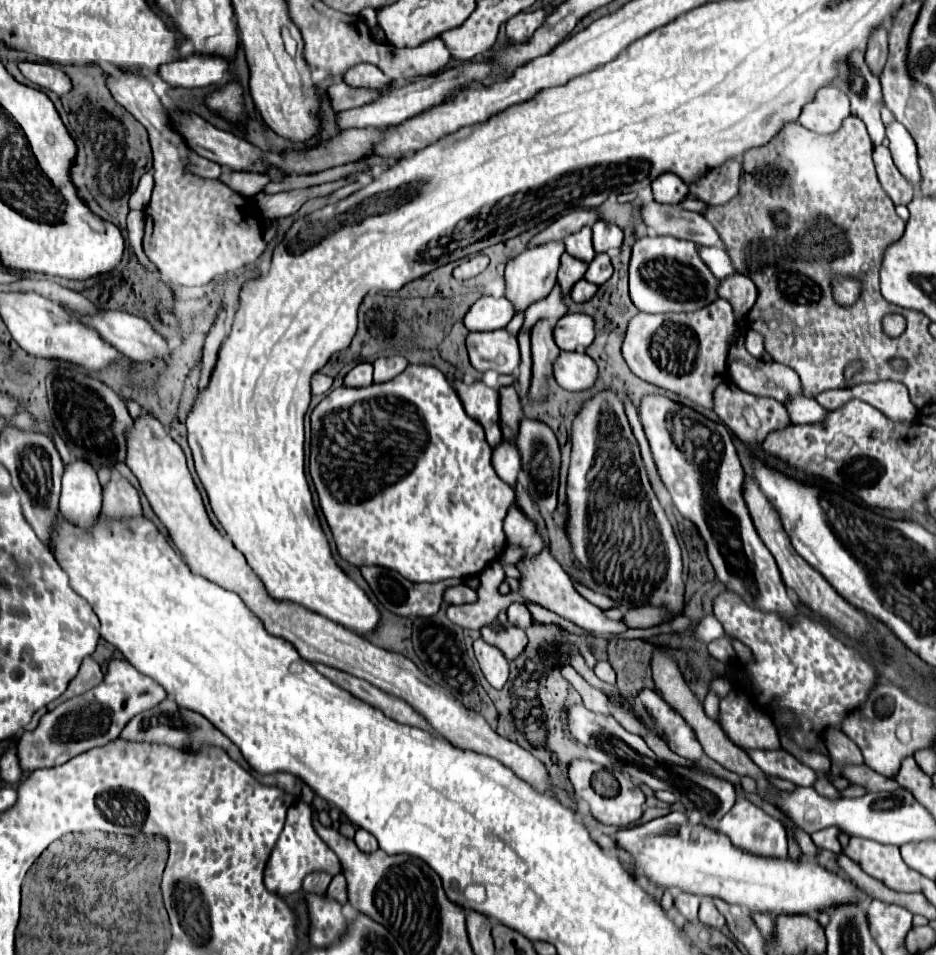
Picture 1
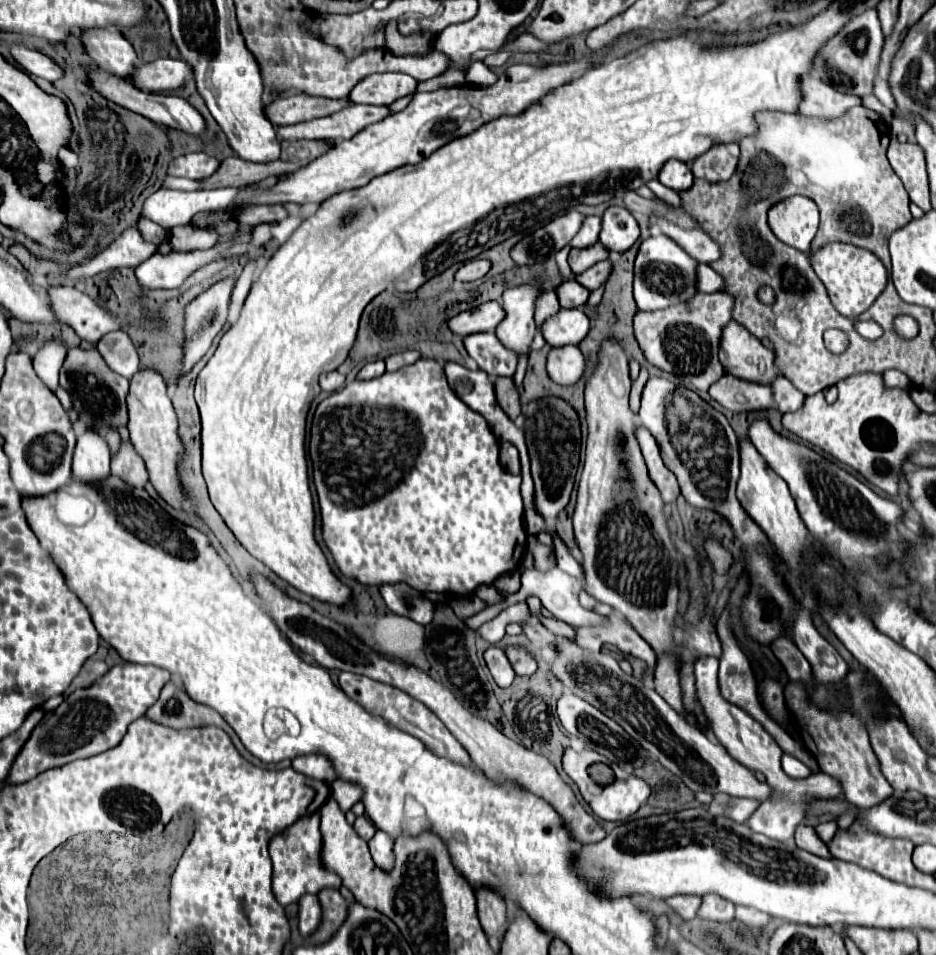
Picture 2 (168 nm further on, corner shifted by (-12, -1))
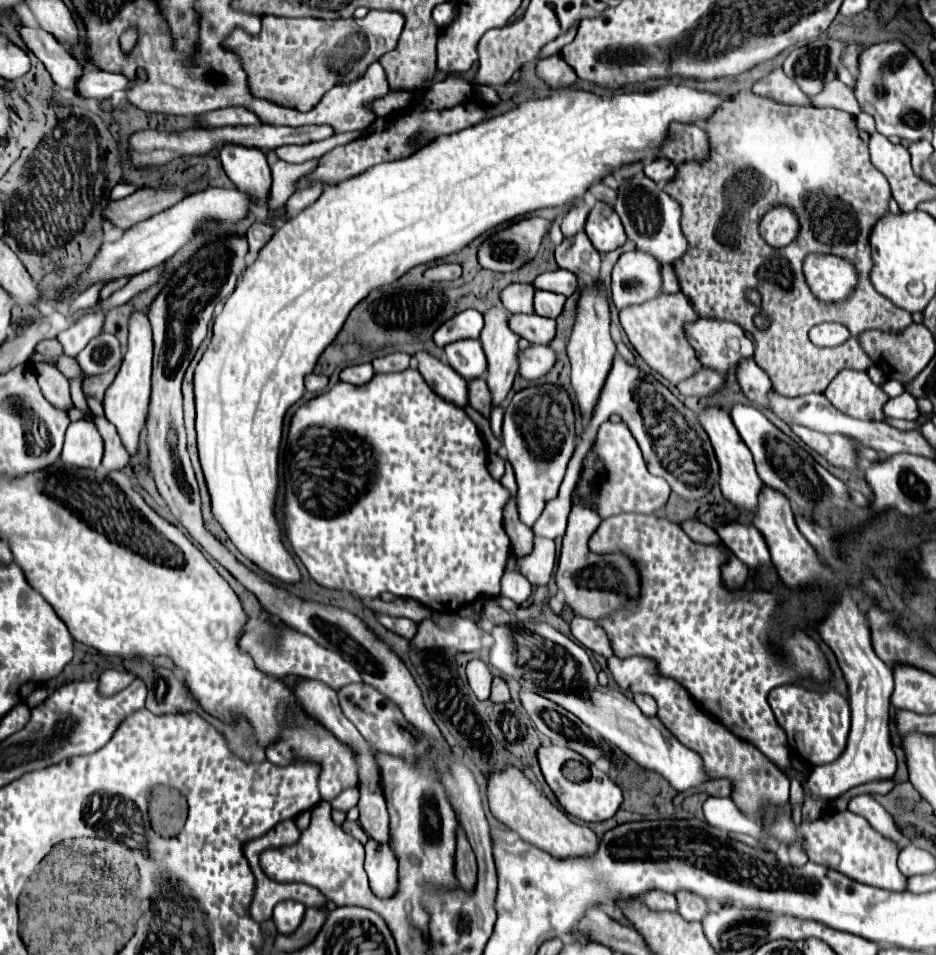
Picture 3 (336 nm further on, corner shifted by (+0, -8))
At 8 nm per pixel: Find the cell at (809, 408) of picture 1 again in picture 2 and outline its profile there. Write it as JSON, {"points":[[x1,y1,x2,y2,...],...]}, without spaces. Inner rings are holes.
{"points":[[778,377,774,383,772,383,772,391,774,391,774,399,776,399,776,405,782,413,790,413,790,411,798,411,804,401,806,401,806,395,802,395,786,377]]}

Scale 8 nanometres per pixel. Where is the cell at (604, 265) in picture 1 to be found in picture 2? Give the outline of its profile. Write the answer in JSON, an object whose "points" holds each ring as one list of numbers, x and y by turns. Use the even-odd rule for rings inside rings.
{"points":[[606,259,606,261,602,261,602,263,594,265,592,269,584,271,582,275,578,275,578,277,576,277,576,281,578,281,578,283,582,283,582,285,586,285,590,291,594,291,594,289,602,287,602,285,608,281,610,273,612,273,612,261,610,261,610,259]]}

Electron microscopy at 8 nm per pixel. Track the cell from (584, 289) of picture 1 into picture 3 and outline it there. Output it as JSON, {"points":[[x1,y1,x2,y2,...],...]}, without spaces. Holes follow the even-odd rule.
{"points":[[536,290,536,294,534,294,534,312,538,316,558,318,558,314,564,308,564,302,566,302,566,296,562,296,562,294,554,294,554,292,546,292,546,290]]}

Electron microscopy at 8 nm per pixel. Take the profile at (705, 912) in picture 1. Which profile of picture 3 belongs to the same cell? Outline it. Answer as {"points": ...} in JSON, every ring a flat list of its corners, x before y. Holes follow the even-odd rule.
{"points":[[676,892,674,894,678,900,678,914,686,920,702,920,702,916,708,912,704,898,700,898,698,894,692,892]]}

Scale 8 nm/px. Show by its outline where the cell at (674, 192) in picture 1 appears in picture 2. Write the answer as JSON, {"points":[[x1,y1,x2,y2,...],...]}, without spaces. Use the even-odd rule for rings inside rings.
{"points":[[668,161,668,163,662,167,662,171,660,171,660,175,658,175,658,181,660,181,662,185,666,185,668,189,676,191,676,193,682,193,682,191,686,191,686,189,692,187,694,175,692,175,692,171,688,169,686,163]]}

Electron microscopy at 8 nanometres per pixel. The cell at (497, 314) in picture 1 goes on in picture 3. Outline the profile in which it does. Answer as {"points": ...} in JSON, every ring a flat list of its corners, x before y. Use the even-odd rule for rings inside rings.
{"points":[[464,310,460,314,456,314,454,318,450,318,446,324,442,324,436,332,434,332,434,342,436,346,446,346,450,342,456,340,464,340,464,338,478,338,482,332,484,320,482,314,476,310]]}

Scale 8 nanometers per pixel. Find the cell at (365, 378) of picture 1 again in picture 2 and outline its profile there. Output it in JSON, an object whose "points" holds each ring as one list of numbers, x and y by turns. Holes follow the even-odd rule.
{"points":[[374,361,374,363,366,363,360,373,358,373,358,379,366,381,366,379,376,379,384,373,384,361]]}

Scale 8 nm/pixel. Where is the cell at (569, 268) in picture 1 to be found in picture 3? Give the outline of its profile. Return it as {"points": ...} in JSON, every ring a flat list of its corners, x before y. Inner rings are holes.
{"points":[[578,232,572,238,564,238,560,246,556,246,556,262,560,268,570,270,574,274,584,272,592,280,600,278,600,254,590,244,586,232]]}

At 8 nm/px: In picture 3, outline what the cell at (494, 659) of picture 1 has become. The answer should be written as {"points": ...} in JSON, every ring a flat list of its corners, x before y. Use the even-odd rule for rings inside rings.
{"points":[[470,660,466,666,466,676,468,676,468,686,472,688,474,696,478,700,486,700,490,696,490,684,492,684,492,674,488,666,480,660]]}

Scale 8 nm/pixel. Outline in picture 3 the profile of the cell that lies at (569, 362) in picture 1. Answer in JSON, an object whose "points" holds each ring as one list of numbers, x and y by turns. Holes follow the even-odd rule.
{"points":[[530,344,526,350,518,352,518,372,526,380,536,380,544,376,556,362,556,354,550,346]]}

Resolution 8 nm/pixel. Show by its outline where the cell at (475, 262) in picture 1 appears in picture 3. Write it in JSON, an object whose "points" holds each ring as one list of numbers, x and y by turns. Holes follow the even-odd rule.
{"points":[[438,264,438,266,432,266,424,272,424,276,428,280,454,280,458,276,462,276,462,268,458,264]]}

